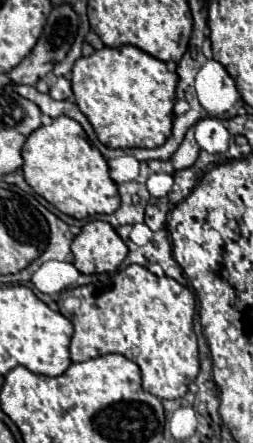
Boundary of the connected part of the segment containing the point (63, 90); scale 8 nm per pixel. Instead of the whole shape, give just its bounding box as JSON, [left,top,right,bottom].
[49,78,73,100]

